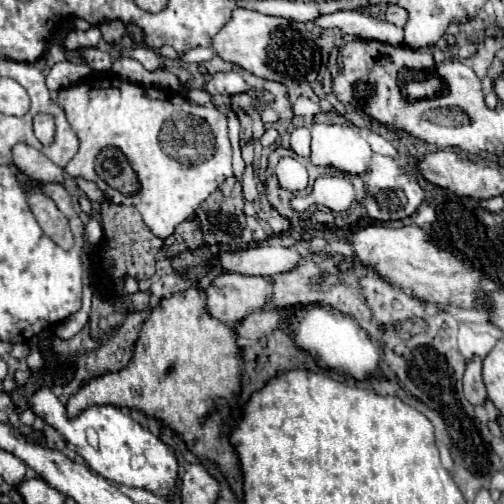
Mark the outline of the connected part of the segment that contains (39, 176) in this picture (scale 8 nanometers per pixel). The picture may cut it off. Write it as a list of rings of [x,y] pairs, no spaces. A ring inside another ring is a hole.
[[[16,144],[14,150],[14,164],[28,174],[34,180],[40,182],[62,182],[64,180],[64,172],[60,166],[52,164],[42,152],[38,152],[36,148],[28,146],[28,144]]]

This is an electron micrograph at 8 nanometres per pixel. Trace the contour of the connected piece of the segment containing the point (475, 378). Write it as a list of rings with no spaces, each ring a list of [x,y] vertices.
[[[472,358],[464,372],[464,396],[470,404],[478,406],[486,402],[486,388],[482,382],[482,358]]]

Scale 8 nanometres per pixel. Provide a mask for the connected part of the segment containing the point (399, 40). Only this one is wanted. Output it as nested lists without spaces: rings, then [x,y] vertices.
[[[360,10],[324,14],[316,20],[316,24],[322,28],[340,28],[344,34],[348,34],[352,38],[378,40],[378,42],[388,42],[392,46],[404,44],[402,28],[388,24],[386,20],[378,20],[378,18],[364,14]]]

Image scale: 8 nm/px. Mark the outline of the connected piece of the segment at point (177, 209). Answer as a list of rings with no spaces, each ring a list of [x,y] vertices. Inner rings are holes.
[[[114,74],[92,76],[88,80],[82,80],[80,84],[62,88],[58,92],[56,102],[64,108],[64,114],[80,140],[80,148],[76,156],[66,164],[64,170],[70,176],[82,176],[84,180],[94,182],[110,202],[132,204],[134,208],[138,208],[144,224],[158,238],[168,238],[174,232],[174,228],[180,222],[184,222],[218,188],[218,184],[222,184],[228,176],[232,176],[232,146],[228,140],[226,118],[210,102],[200,106],[182,98],[180,94],[160,90],[160,88],[144,88],[128,80],[122,80],[118,76],[114,78]],[[110,144],[120,148],[126,154],[126,158],[132,162],[132,168],[136,170],[142,186],[138,194],[126,198],[118,190],[112,190],[110,186],[106,186],[106,182],[96,176],[94,160],[98,152]]]

